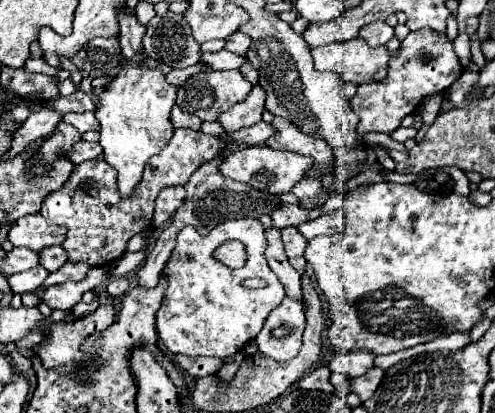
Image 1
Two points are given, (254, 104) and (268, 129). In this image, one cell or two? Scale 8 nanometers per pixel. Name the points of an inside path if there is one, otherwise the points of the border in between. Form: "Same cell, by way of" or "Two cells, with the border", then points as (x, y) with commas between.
Two cells, with the border (227, 137), (236, 133), (240, 128), (253, 126), (262, 121)

